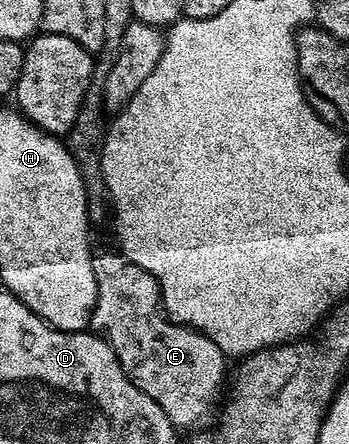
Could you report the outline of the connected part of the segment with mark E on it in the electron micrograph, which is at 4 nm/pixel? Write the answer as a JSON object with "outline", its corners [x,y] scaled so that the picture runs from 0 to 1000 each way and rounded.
{"outline":[[[315,563],[298,565],[295,572],[272,570],[264,613],[275,622],[281,673],[258,714],[255,741],[304,766],[332,793],[378,865],[390,865],[401,883],[436,892],[436,901],[458,910],[458,919],[501,964],[556,959],[564,950],[596,948],[613,912],[619,923],[642,887],[639,869],[653,851],[648,800],[636,797],[630,784],[619,784],[619,775],[607,775],[607,766],[596,766],[596,757],[585,757],[570,743],[547,743],[513,734],[507,725],[490,725],[464,696],[464,660],[453,633],[424,613],[413,613],[413,604],[370,590],[358,572],[347,568],[324,572]]]}

